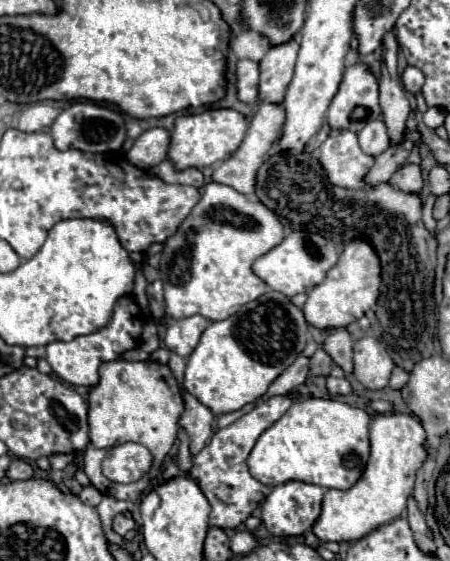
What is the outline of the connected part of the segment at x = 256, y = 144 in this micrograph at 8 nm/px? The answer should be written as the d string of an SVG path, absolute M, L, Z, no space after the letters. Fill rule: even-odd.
M263 103L259 105L255 117L251 119L249 123L249 129L247 129L247 135L243 139L243 143L239 145L239 149L229 157L225 159L215 171L213 171L213 181L215 183L223 183L223 185L229 185L233 189L237 189L239 193L243 195L249 195L255 191L255 175L257 175L257 169L263 165L271 145L277 141L277 137L281 135L281 129L283 129L283 123L285 123L285 109L281 103Z

